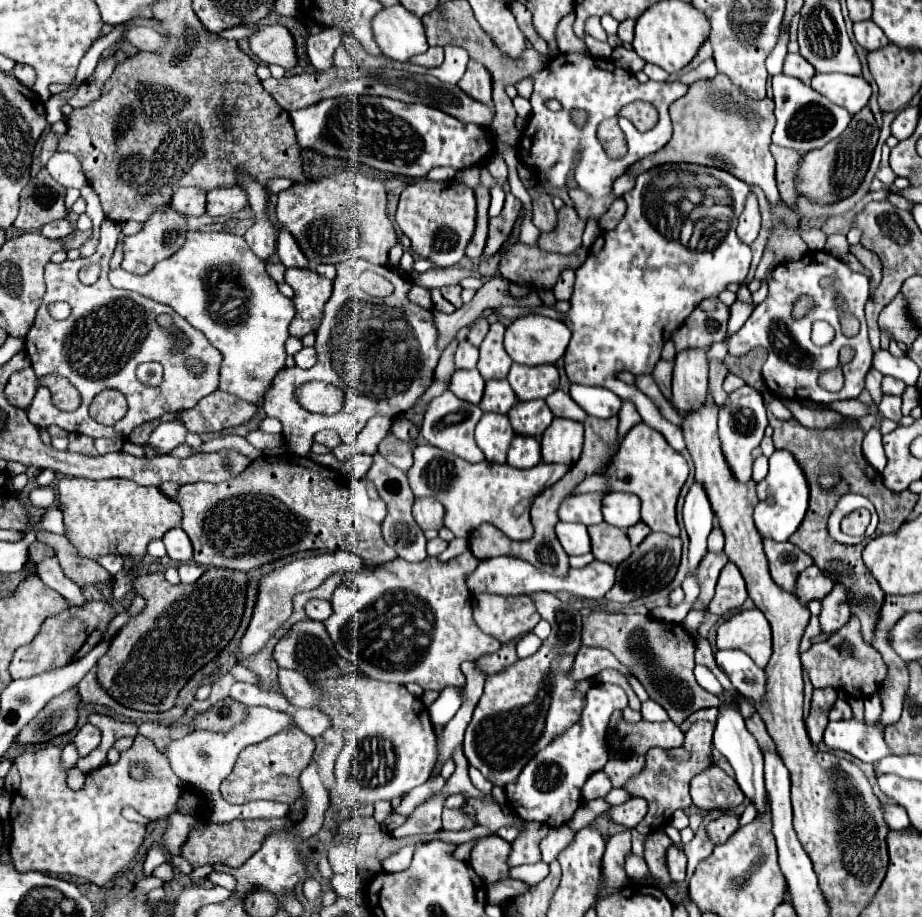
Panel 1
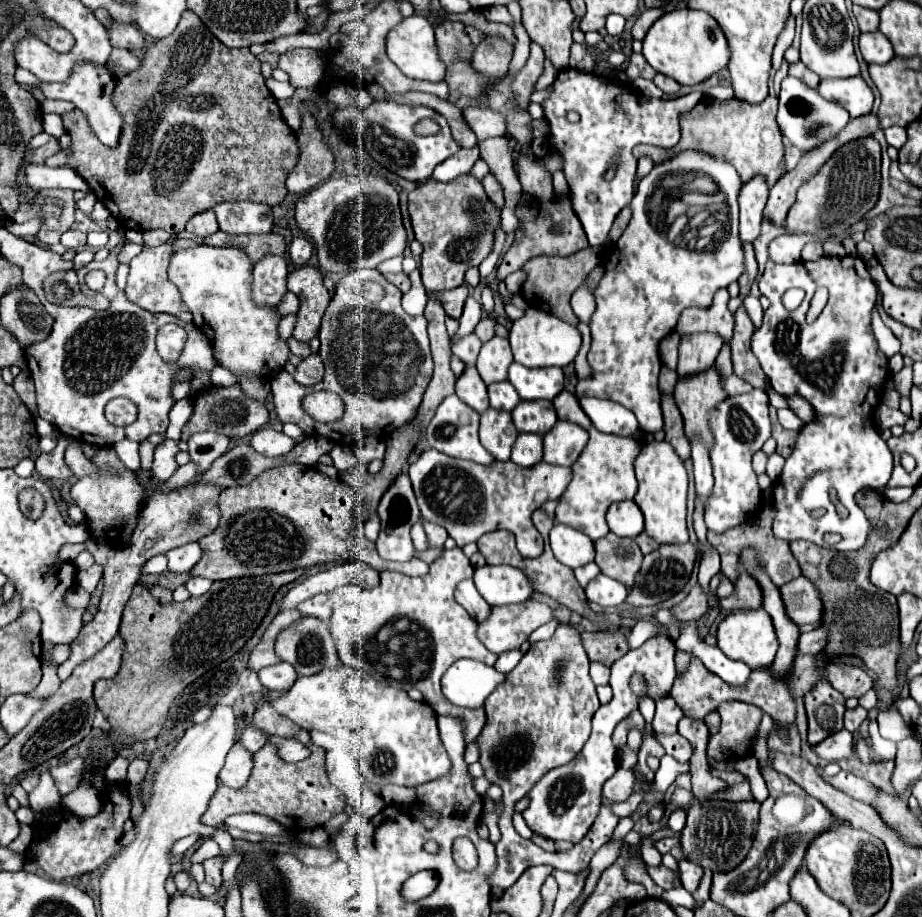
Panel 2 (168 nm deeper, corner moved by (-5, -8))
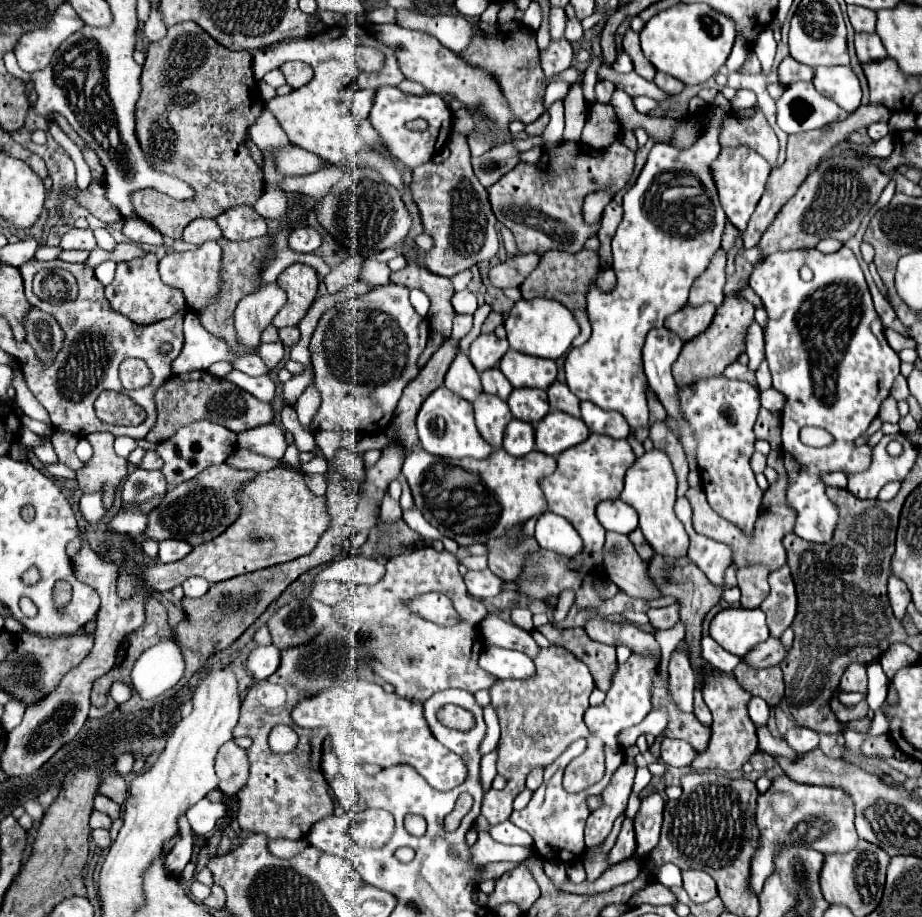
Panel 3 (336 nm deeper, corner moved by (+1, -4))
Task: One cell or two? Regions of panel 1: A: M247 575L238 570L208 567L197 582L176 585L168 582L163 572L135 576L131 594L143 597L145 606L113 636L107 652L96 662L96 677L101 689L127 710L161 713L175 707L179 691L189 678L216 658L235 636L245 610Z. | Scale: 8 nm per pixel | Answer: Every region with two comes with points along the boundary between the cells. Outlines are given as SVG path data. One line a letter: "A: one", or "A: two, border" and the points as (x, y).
A: one

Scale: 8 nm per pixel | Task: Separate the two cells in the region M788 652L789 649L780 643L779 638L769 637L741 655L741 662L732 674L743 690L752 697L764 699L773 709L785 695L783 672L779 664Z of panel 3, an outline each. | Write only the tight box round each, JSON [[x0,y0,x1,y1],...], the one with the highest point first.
[[741,637,789,669],[732,661,785,709]]

